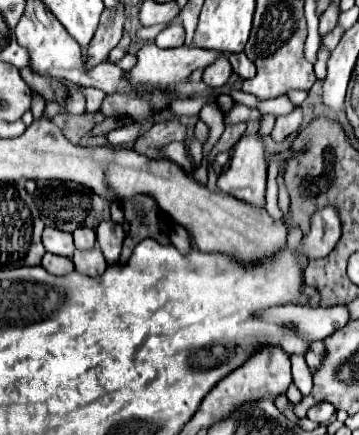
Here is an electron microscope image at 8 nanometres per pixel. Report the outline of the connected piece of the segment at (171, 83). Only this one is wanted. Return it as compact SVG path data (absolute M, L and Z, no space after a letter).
M146 43L140 51L138 51L138 63L136 67L128 73L128 79L132 83L150 83L150 85L160 85L160 87L176 87L176 91L180 91L180 99L194 99L194 97L210 97L215 99L215 95L211 92L203 81L189 82L188 75L194 69L204 69L208 67L212 61L216 61L222 53L220 51L210 51L210 49L198 49L198 47L176 47L176 49L160 49L154 43Z

